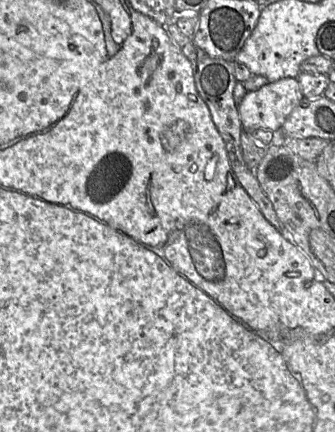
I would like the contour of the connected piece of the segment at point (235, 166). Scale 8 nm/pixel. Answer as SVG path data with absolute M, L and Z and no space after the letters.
M175 20L161 26L163 26L168 36L180 48L182 53L191 63L196 89L210 110L212 120L225 143L231 168L238 181L256 203L266 220L273 225L283 235L283 237L291 241L291 236L288 231L282 227L274 210L273 204L264 193L255 176L255 173L246 165L242 155L241 135L243 127L238 112L238 105L236 105L233 98L234 87L237 83L233 69L233 61L226 61L221 58L209 56L194 43L192 37L187 37L180 31L175 23Z

